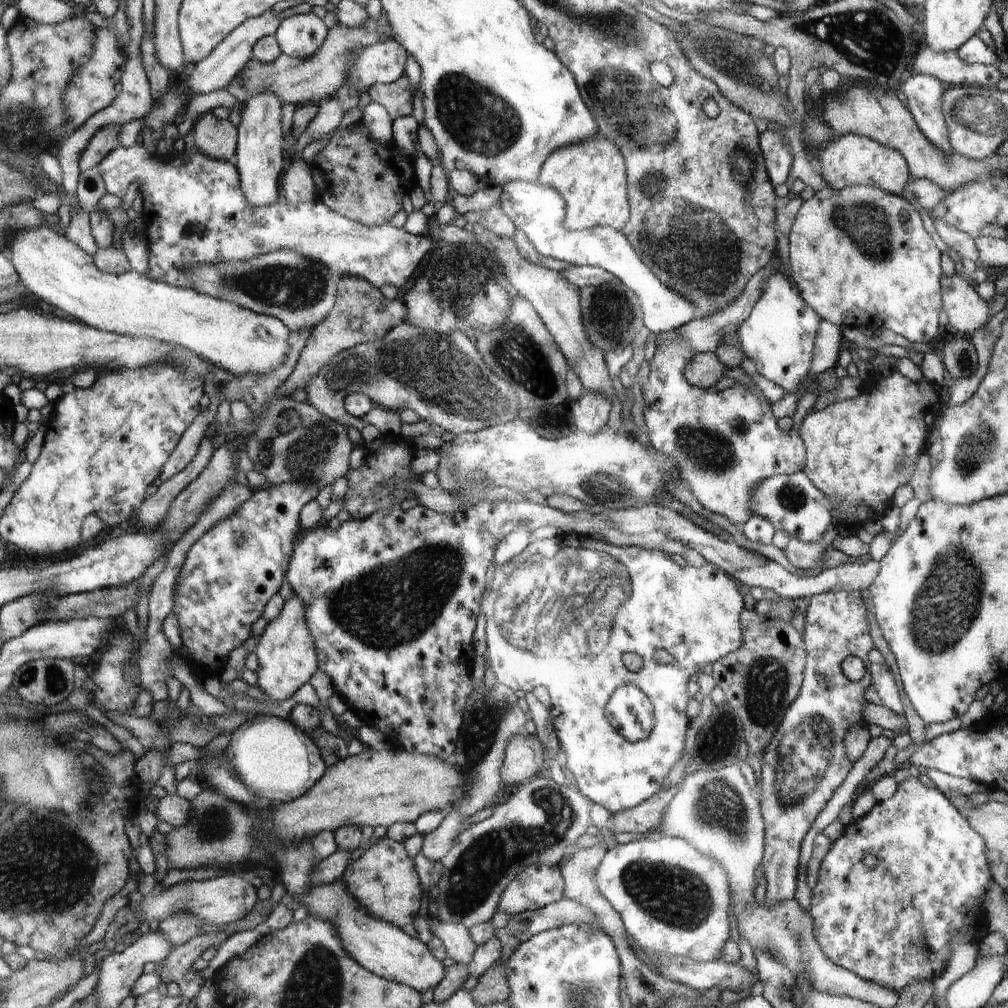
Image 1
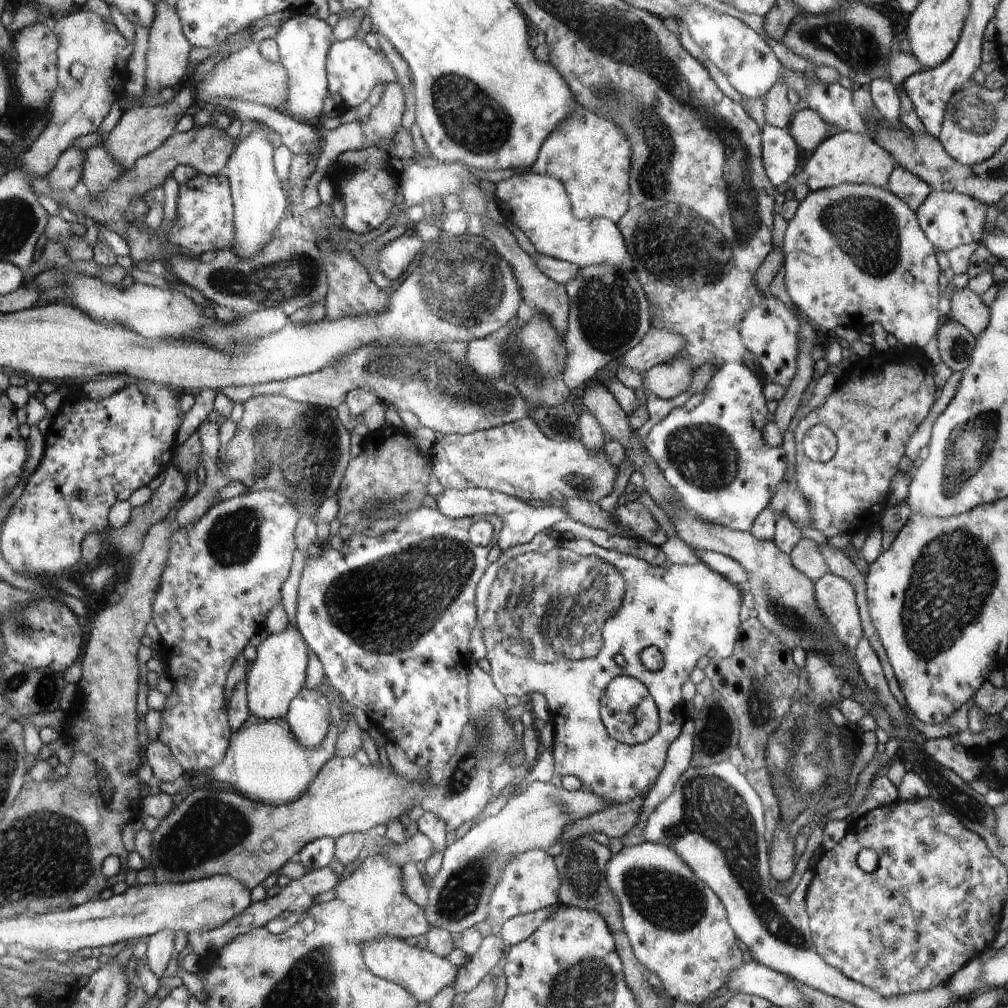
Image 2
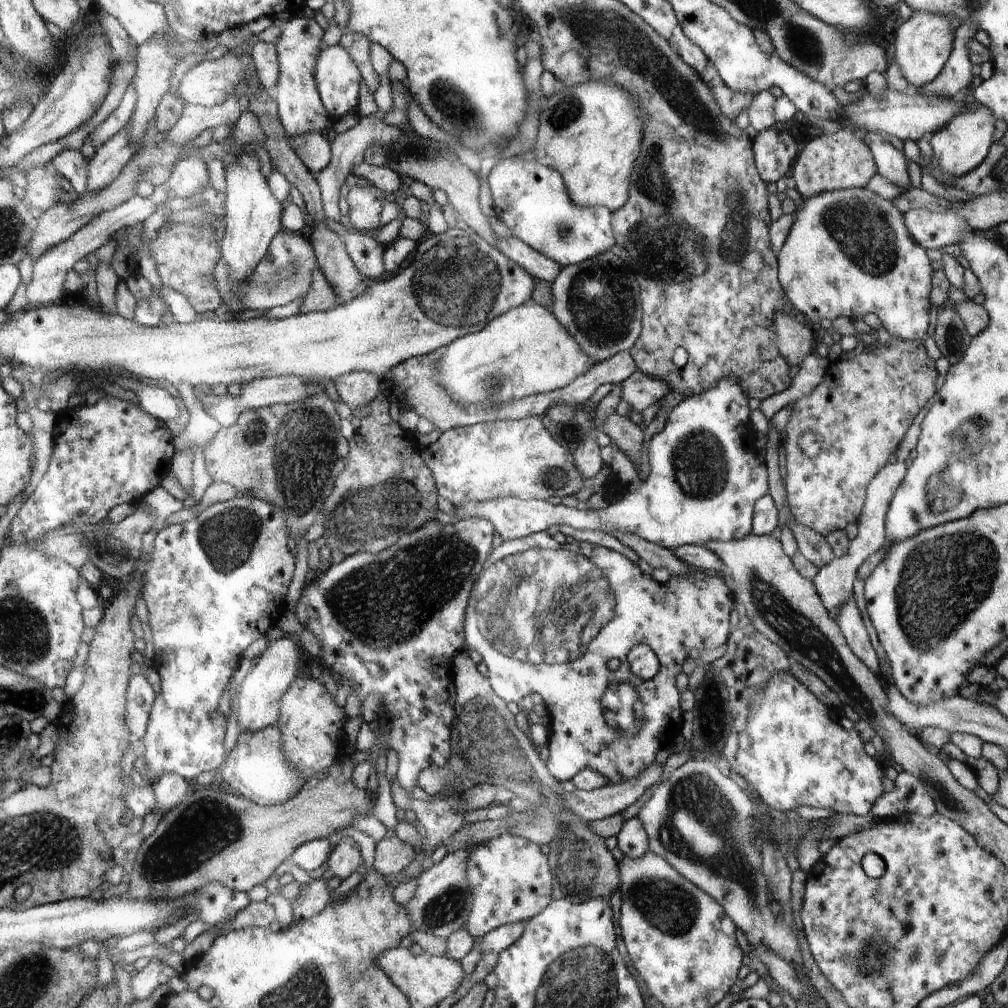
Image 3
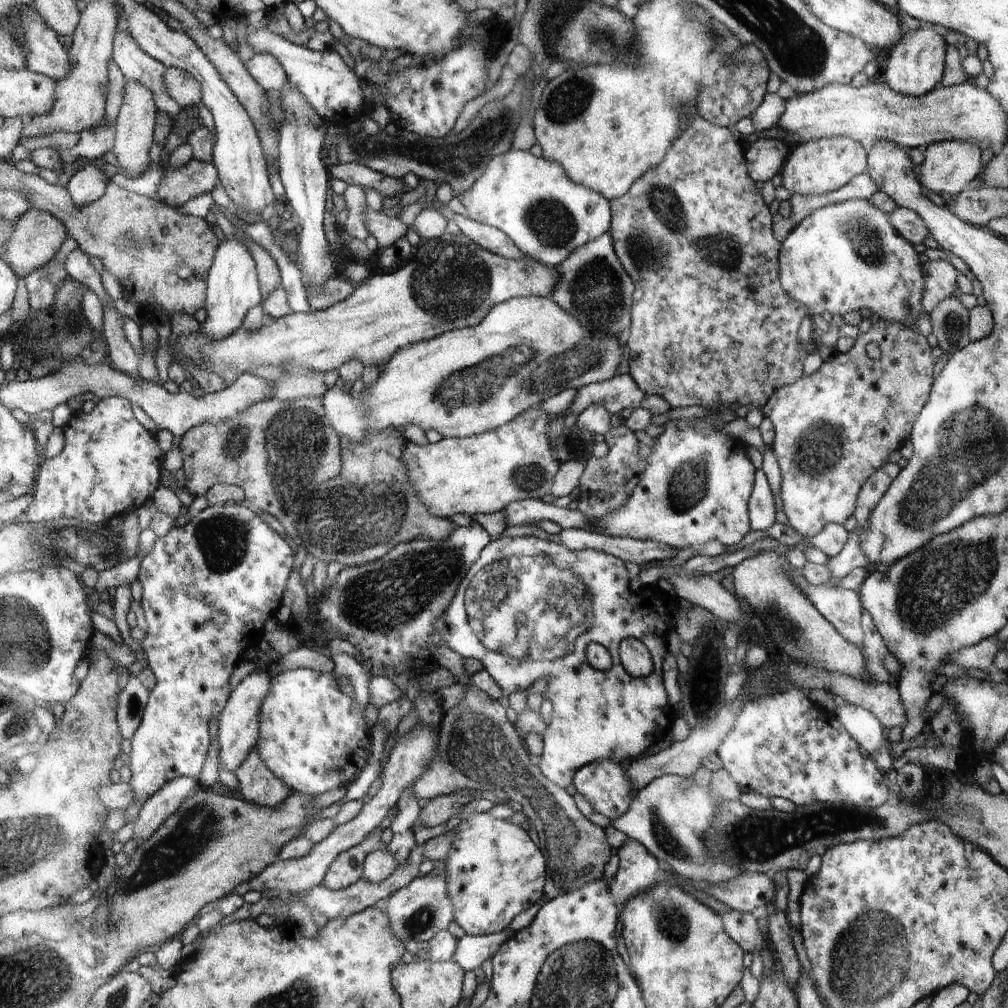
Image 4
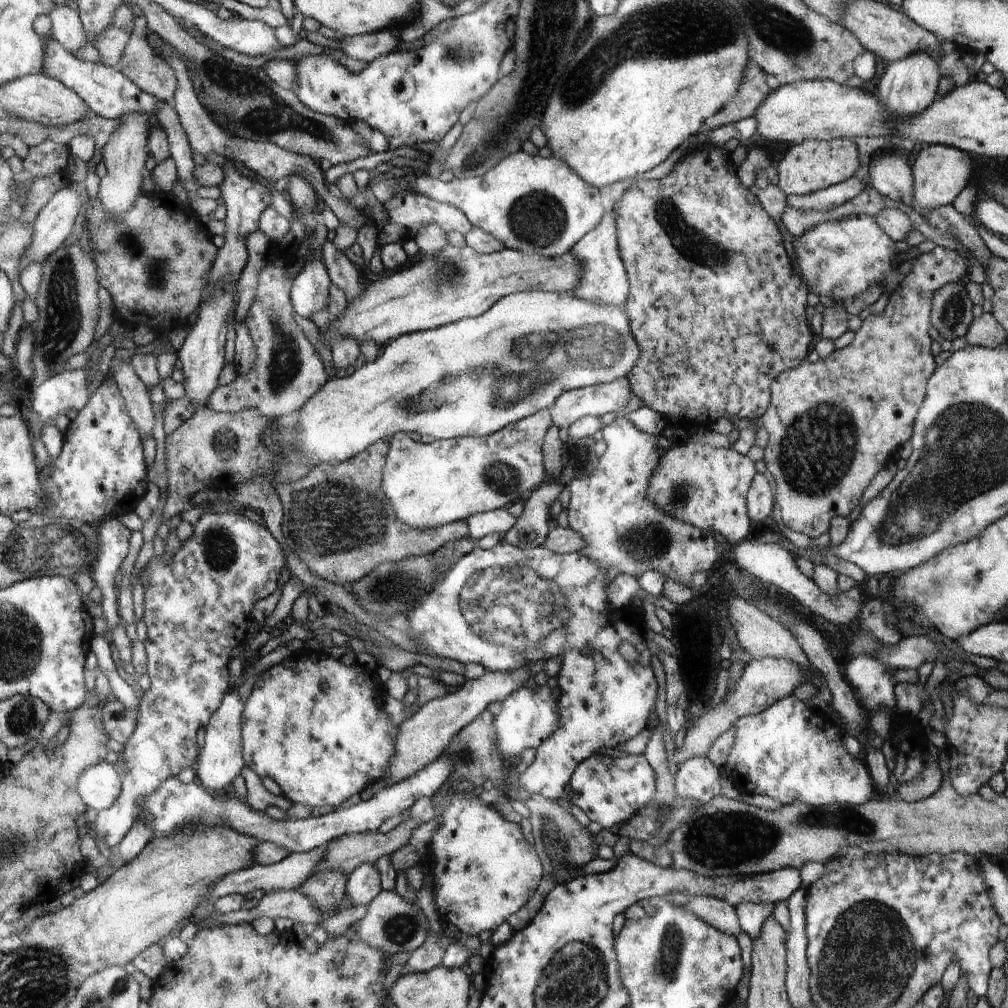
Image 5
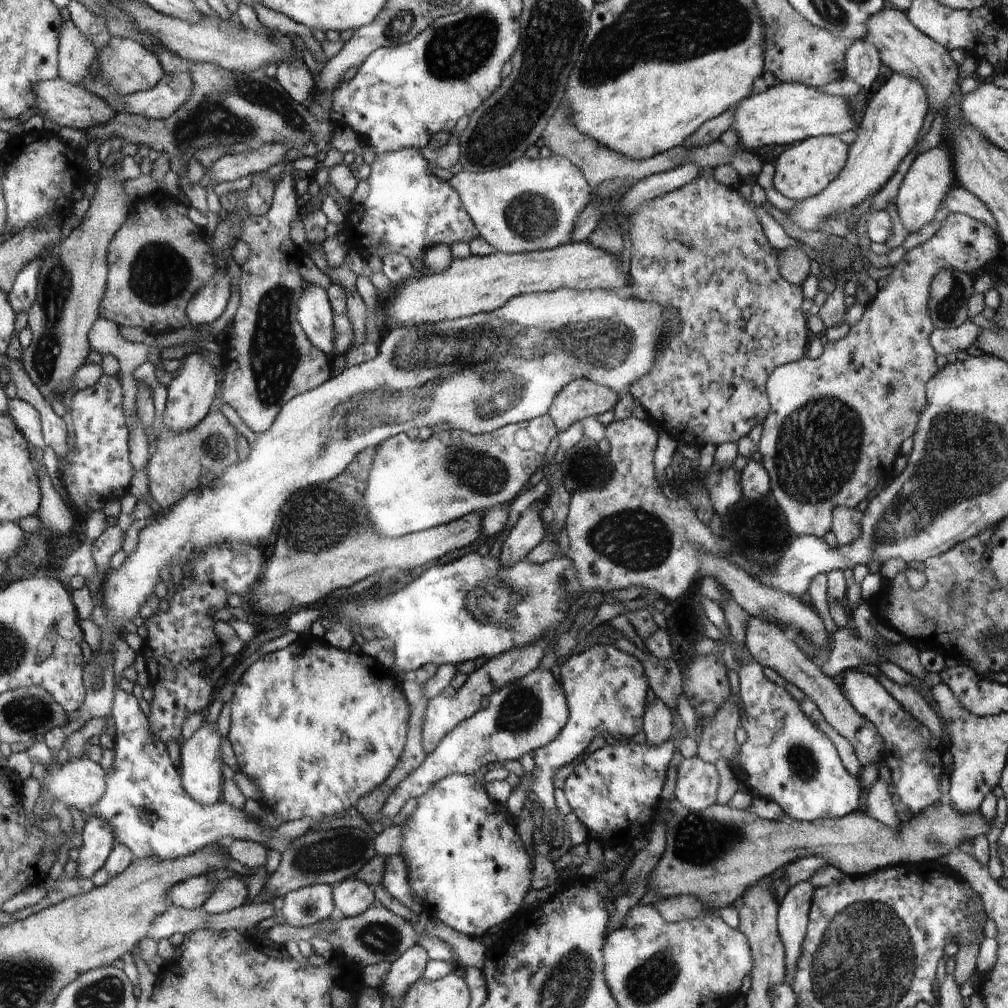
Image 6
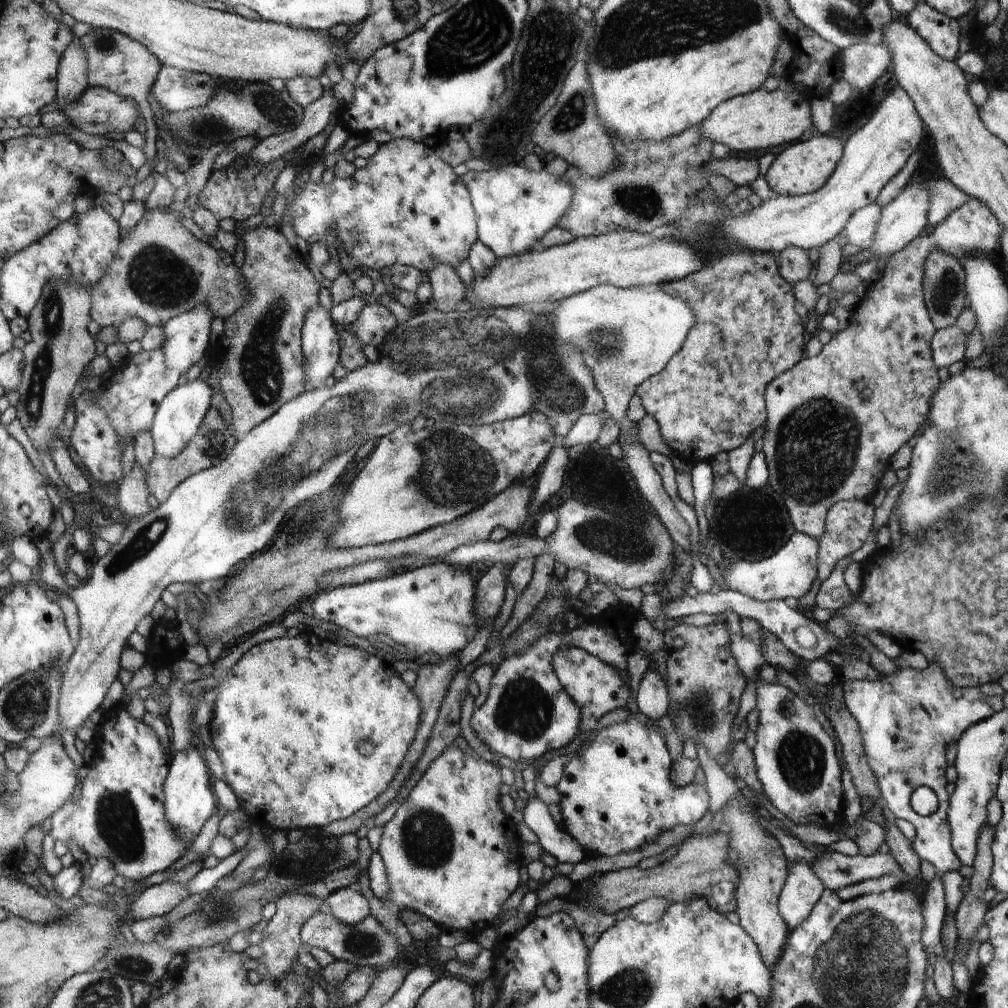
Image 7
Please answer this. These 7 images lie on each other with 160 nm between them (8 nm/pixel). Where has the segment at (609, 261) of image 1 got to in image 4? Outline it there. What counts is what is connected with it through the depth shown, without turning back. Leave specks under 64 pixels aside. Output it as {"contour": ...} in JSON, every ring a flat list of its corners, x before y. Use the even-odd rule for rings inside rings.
{"contour":[[511,149,489,160,486,170,476,182,461,195,456,195,468,211,468,217,476,222,501,230,526,256,540,261,549,269,566,260,566,257,588,241,611,230,611,203,604,195,577,185,568,178,563,165,536,157,530,151]]}

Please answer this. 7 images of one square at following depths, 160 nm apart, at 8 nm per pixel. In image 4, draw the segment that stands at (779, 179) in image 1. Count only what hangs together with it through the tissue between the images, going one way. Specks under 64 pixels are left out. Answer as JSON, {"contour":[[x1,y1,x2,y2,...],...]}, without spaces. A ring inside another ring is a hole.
{"contour":[[757,139,750,143,747,152,747,168,752,180,766,183,782,168,788,156,786,142,781,139]]}

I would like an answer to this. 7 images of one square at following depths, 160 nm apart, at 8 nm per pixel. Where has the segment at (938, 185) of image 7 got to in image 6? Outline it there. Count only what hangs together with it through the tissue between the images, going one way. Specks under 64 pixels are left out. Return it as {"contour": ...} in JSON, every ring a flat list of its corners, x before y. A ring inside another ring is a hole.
{"contour":[[960,187,952,189,943,200,944,208,951,213,962,213,990,225,992,229,997,230,997,222,992,211,970,191]]}

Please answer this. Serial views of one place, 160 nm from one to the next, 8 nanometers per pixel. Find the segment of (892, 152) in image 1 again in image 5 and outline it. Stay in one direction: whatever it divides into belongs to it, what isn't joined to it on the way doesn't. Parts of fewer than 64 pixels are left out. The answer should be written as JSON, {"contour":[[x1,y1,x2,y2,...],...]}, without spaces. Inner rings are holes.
{"contour":[[837,138,829,141,806,139,791,148,778,164,779,184,785,195,810,195,852,177,861,167,856,144,852,139]]}

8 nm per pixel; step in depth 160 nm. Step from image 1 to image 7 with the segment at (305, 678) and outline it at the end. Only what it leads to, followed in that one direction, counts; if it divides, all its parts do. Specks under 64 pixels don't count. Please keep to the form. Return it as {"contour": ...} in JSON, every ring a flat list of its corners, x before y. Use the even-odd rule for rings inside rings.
{"contour":[[189,747,172,753,170,774,163,786,165,794,163,801,166,805,167,821,175,828,177,835,185,844,200,832,200,828,212,816,214,806,216,806,208,771,206,761,202,760,198,750,192,750]]}

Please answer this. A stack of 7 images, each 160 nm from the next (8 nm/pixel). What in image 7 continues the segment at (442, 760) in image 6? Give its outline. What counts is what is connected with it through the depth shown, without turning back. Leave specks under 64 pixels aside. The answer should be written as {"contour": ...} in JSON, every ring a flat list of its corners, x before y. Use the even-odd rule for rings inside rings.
{"contour":[[588,621,569,633,546,633,522,654,504,658,494,667,488,697,471,716,471,726,492,753,526,760,556,752,568,746,580,730,582,710,559,682,557,670,552,668,552,656,562,644,583,646,606,664,617,669,626,668,626,652,618,638,608,638,608,630,594,630]]}

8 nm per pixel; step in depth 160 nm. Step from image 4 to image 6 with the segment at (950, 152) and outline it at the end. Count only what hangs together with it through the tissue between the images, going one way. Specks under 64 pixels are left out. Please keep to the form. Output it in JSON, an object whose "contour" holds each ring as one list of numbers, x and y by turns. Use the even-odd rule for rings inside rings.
{"contour":[[940,145,921,152,912,162,899,187,898,194,894,198,900,220,910,233,930,224,938,209,942,207,950,186,954,184,952,163,954,162,950,162,950,154,946,150,942,150]]}

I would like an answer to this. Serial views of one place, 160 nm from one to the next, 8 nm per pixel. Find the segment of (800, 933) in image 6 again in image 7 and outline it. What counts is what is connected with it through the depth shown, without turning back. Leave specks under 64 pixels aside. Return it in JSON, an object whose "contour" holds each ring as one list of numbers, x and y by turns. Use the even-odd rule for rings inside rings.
{"contour":[[803,861,794,865,779,902,779,912,788,928,794,930,808,918,824,888,810,864]]}

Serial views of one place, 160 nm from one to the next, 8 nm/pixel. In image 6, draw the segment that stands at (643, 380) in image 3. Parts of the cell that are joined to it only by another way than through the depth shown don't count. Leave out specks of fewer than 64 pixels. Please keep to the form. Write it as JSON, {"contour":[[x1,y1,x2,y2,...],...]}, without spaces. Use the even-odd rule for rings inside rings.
{"contour":[[588,379,572,381,554,399,548,414,561,431,566,431,586,416,600,416,613,410,614,404,619,402,615,390]]}

